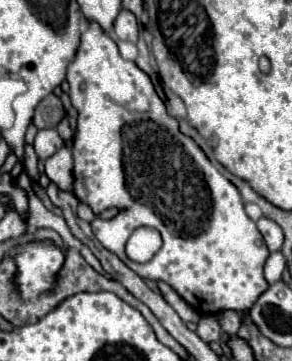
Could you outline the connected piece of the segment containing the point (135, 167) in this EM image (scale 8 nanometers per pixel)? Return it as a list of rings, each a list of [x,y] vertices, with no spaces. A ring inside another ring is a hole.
[[[89,21],[85,33],[81,35],[77,57],[67,69],[67,81],[71,85],[71,105],[79,113],[71,147],[75,159],[73,191],[77,199],[87,203],[95,213],[91,229],[99,243],[107,251],[121,257],[121,261],[143,279],[165,281],[171,285],[201,315],[215,315],[225,309],[239,313],[249,311],[249,305],[257,301],[257,293],[269,285],[263,277],[263,265],[269,257],[269,249],[255,221],[247,217],[237,187],[215,169],[191,137],[179,131],[177,119],[167,113],[165,103],[155,93],[149,75],[133,61],[123,59],[117,43],[95,21]],[[109,207],[119,207],[121,213],[115,219],[105,221],[99,215]],[[143,225],[161,233],[163,247],[151,261],[135,263],[125,255],[125,243],[129,235]]]

